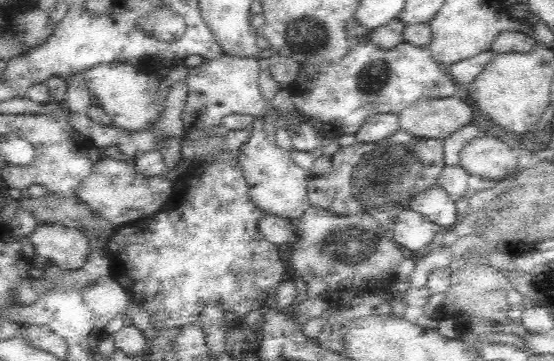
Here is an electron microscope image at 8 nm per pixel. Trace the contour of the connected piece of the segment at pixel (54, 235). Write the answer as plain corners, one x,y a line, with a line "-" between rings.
38,224
28,236
35,256
54,262
61,270
80,268
91,252
90,238
80,229
58,224

